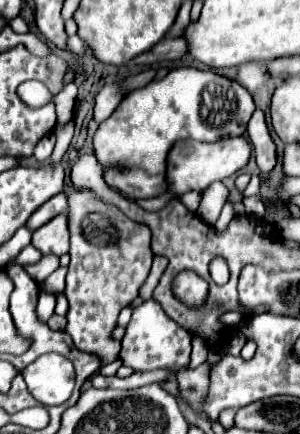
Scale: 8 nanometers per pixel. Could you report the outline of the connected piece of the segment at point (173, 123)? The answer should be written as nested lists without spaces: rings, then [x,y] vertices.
[[[192,67],[172,69],[160,81],[152,81],[142,89],[128,93],[116,111],[98,127],[94,135],[94,151],[102,165],[120,163],[124,171],[108,169],[106,181],[130,199],[154,197],[164,193],[164,157],[174,141],[196,139],[216,141],[220,137],[238,137],[256,105],[252,95],[236,81],[214,71],[198,71]]]

